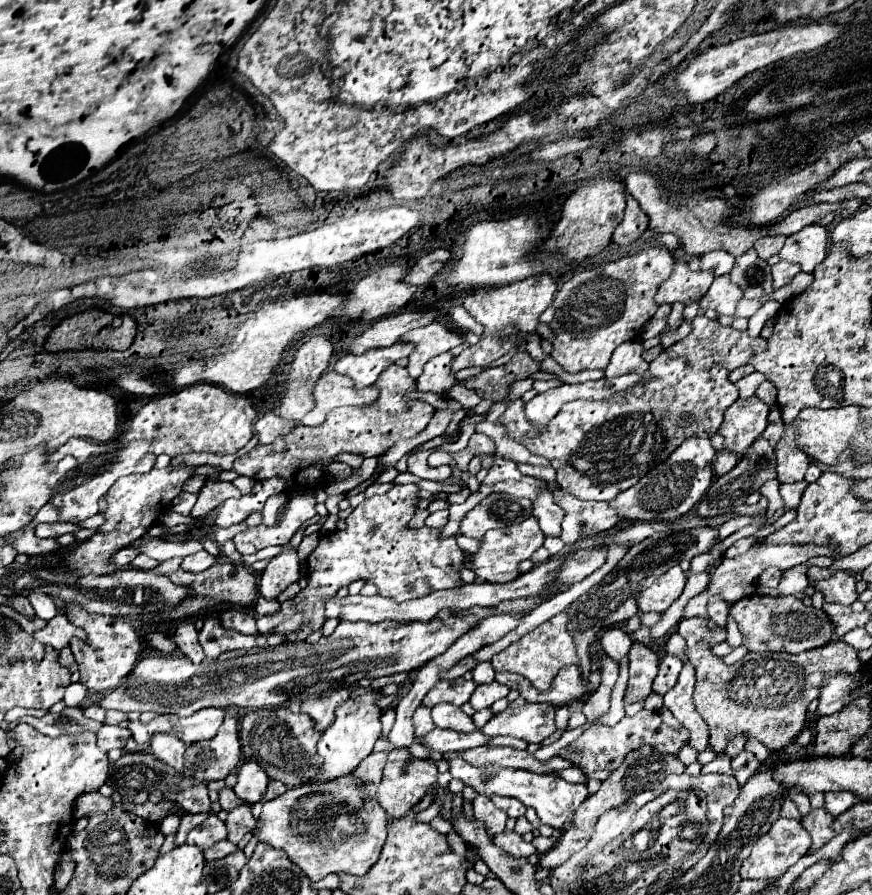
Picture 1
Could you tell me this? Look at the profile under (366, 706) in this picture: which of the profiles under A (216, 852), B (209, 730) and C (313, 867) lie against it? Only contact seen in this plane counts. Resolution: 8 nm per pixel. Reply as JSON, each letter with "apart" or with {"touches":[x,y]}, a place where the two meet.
{"A":"apart","B":"apart","C":{"touches":[344,774]}}

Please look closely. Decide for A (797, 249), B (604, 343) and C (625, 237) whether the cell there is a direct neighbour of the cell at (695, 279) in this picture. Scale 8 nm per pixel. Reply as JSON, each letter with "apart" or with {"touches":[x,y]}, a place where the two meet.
{"A":"apart","B":{"touches":[662,282]},"C":"apart"}

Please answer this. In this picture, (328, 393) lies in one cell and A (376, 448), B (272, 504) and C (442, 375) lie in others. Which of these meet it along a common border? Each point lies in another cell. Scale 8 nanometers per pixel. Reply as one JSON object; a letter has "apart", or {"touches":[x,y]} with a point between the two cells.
{"A":{"touches":[345,406]},"B":"apart","C":"apart"}

